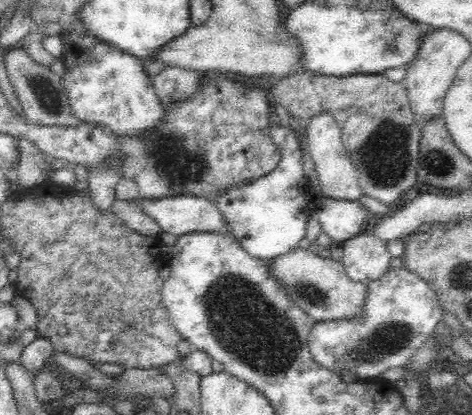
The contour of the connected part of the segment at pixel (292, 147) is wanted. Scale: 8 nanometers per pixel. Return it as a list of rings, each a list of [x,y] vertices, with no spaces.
[[[275,120],[268,126],[267,136],[279,150],[277,167],[249,183],[227,187],[221,195],[212,199],[225,218],[225,234],[233,236],[249,256],[275,259],[299,248],[301,240],[306,238],[307,224],[316,203],[307,196],[311,184],[303,174],[303,155],[293,130]]]

